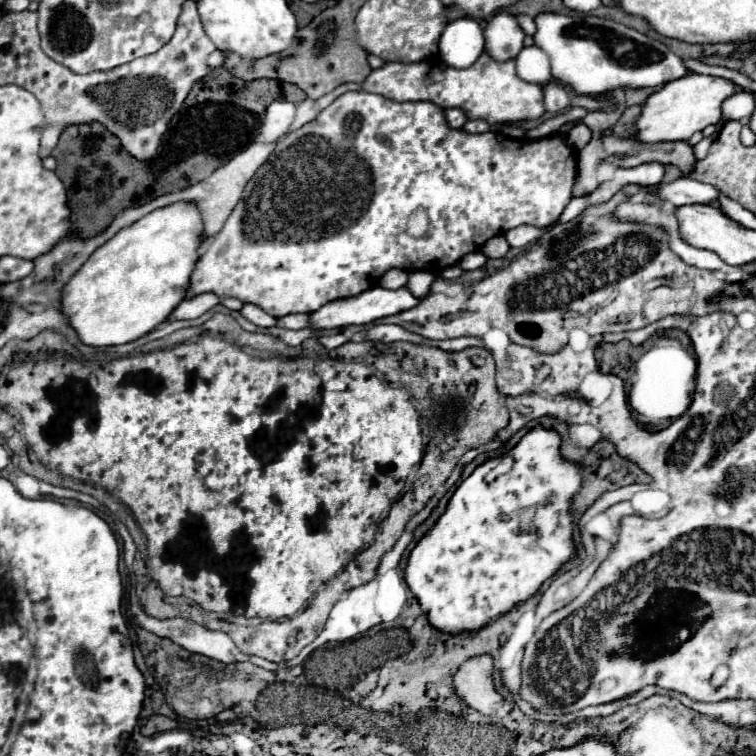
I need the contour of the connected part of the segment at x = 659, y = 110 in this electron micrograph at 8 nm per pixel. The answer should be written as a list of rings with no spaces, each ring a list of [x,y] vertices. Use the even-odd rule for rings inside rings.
[[[687,73],[681,79],[665,83],[661,89],[653,91],[643,107],[641,113],[633,121],[635,133],[633,139],[641,143],[663,143],[663,141],[689,141],[693,133],[703,131],[707,125],[715,125],[721,119],[721,103],[725,97],[735,93],[735,85],[721,77],[697,75]]]

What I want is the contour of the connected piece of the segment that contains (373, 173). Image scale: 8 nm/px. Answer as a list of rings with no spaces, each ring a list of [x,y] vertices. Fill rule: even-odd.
[[[351,91],[335,99],[311,123],[283,135],[277,141],[275,151],[247,183],[243,197],[229,215],[225,227],[209,241],[205,255],[197,261],[189,279],[185,299],[193,299],[201,293],[215,293],[217,297],[235,297],[243,303],[253,303],[273,317],[285,317],[289,313],[313,313],[329,301],[359,295],[369,287],[375,287],[389,269],[429,271],[433,275],[441,275],[443,269],[457,265],[461,257],[465,257],[467,253],[479,251],[485,245],[485,241],[489,241],[495,235],[503,235],[509,229],[519,227],[523,223],[535,227],[545,227],[555,223],[563,213],[563,209],[567,207],[567,203],[571,201],[571,187],[575,183],[575,173],[577,173],[577,153],[573,147],[569,149],[565,137],[553,135],[539,141],[525,141],[523,145],[521,141],[505,139],[499,133],[469,135],[459,129],[449,129],[443,117],[443,109],[439,109],[429,101],[397,103],[375,93]],[[417,211],[425,213],[427,221],[411,221],[411,215]]]

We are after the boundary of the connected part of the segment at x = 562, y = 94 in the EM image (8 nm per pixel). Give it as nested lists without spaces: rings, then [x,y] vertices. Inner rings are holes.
[[[557,83],[543,85],[545,91],[545,109],[549,113],[561,113],[569,107],[569,91]]]

